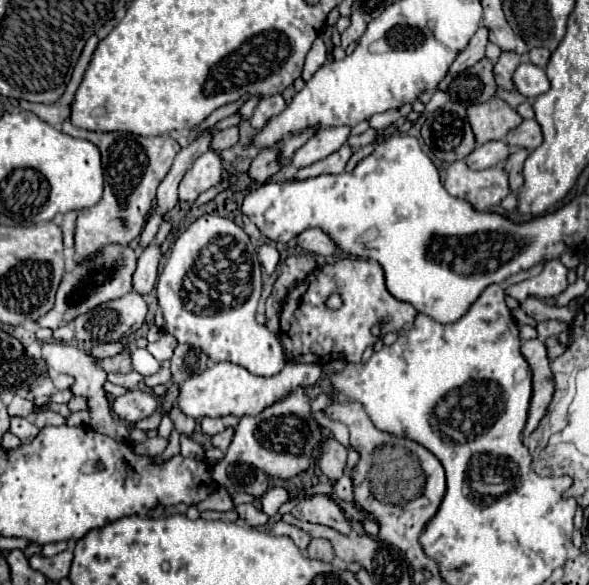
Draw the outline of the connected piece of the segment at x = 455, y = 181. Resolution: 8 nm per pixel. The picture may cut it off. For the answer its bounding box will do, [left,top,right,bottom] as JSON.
[445,161,509,211]

